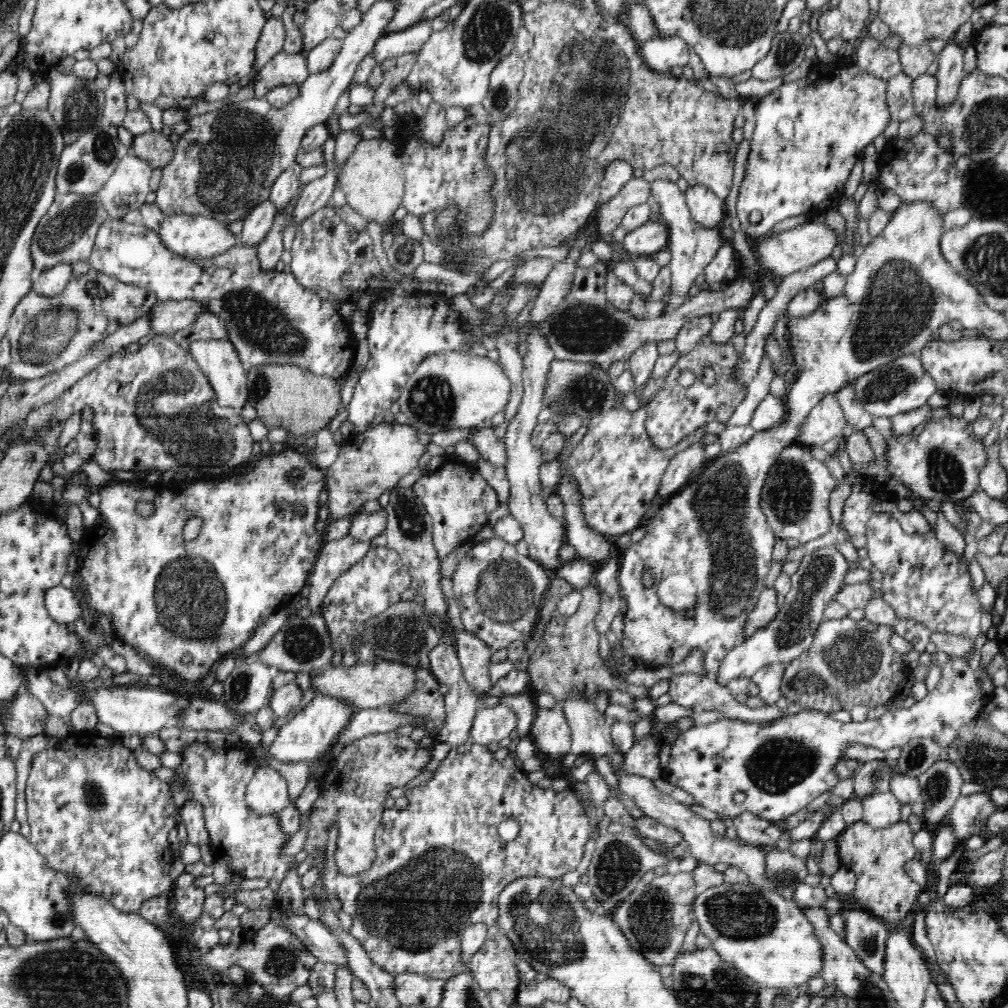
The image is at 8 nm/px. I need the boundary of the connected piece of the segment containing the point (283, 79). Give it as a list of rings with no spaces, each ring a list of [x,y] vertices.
[[[280,50],[259,70],[255,80],[254,98],[264,99],[280,85],[300,85],[310,76],[305,52],[288,54]]]

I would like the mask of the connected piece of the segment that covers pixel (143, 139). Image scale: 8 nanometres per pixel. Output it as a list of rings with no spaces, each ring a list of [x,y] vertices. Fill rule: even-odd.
[[[151,130],[135,136],[130,153],[148,162],[153,169],[164,169],[175,156],[175,144],[161,132]]]

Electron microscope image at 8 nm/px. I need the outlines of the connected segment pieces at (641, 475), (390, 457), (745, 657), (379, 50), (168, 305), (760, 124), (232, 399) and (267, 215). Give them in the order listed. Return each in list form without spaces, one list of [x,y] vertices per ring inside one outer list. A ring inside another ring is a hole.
[[[642,403],[641,407],[634,412],[630,412],[625,408],[612,408],[594,415],[590,418],[588,430],[582,441],[576,445],[572,453],[560,465],[559,478],[571,476],[581,493],[581,507],[586,524],[592,530],[609,537],[610,540],[614,540],[622,534],[630,534],[631,531],[642,526],[640,520],[648,512],[652,500],[658,494],[664,470],[666,470],[670,459],[682,449],[698,443],[705,434],[703,427],[700,427],[670,448],[656,448],[652,446],[651,438],[647,435],[646,417],[645,403]]]
[[[383,422],[364,432],[354,432],[343,444],[339,445],[338,458],[324,470],[325,488],[328,493],[327,503],[330,509],[330,519],[351,517],[363,510],[363,504],[368,500],[378,499],[384,490],[394,489],[412,468],[418,466],[420,456],[424,454],[424,444],[418,439],[416,428],[408,424]]]
[[[835,545],[821,547],[804,556],[798,571],[791,576],[792,589],[785,596],[777,616],[767,626],[756,630],[750,638],[745,638],[728,651],[722,659],[714,676],[720,686],[725,686],[734,678],[751,678],[762,666],[768,664],[778,662],[787,665],[811,647],[818,626],[828,620],[828,604],[835,601],[836,594],[847,584],[847,577],[852,573],[850,564]]]
[[[420,20],[416,25],[398,32],[384,34],[373,46],[376,64],[383,60],[418,52],[433,33],[429,20]]]
[[[197,300],[156,302],[148,312],[151,333],[172,337],[204,312],[207,312],[205,304]]]
[[[840,56],[831,63],[816,62],[804,78],[783,83],[768,96],[759,98],[750,154],[736,200],[741,232],[755,239],[768,237],[773,232],[772,228],[787,218],[806,216],[810,220],[819,214],[837,211],[837,206],[844,200],[844,186],[854,165],[862,158],[866,146],[873,144],[874,139],[884,133],[890,121],[887,81]],[[754,211],[762,216],[758,224],[751,224],[749,220]]]
[[[228,339],[197,340],[189,344],[189,353],[210,381],[216,393],[217,403],[240,411],[248,398],[247,374],[231,341]]]
[[[264,200],[244,219],[244,229],[240,236],[241,245],[257,246],[270,232],[276,218],[276,207],[271,200]]]

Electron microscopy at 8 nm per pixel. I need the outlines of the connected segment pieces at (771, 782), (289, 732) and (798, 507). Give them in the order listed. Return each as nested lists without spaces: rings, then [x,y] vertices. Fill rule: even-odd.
[[[950,655],[943,664],[940,682],[935,690],[910,708],[896,709],[886,712],[878,719],[866,719],[863,722],[838,721],[820,710],[802,710],[798,714],[790,714],[764,723],[742,721],[740,719],[719,718],[715,722],[694,725],[689,730],[681,732],[676,742],[671,746],[668,764],[663,775],[667,780],[692,794],[695,804],[700,804],[712,812],[724,816],[737,817],[742,812],[751,812],[768,821],[779,822],[791,814],[800,817],[803,808],[808,806],[814,798],[824,792],[830,792],[838,784],[836,764],[842,758],[844,750],[852,744],[872,746],[887,751],[894,746],[904,746],[915,738],[931,738],[940,746],[947,748],[957,737],[960,728],[971,724],[991,701],[995,692],[994,683],[986,669],[979,667],[973,670],[968,661]],[[742,794],[742,801],[735,802],[734,796]]]
[[[328,695],[316,696],[293,719],[282,725],[277,736],[269,746],[272,758],[280,762],[314,761],[324,750],[327,750],[330,741],[348,723],[351,716],[348,700],[330,697]]]
[[[801,444],[784,447],[778,461],[769,470],[761,494],[761,509],[778,538],[794,538],[802,544],[824,536],[830,525],[828,499],[838,479],[828,471],[827,462],[812,457],[810,448]]]

